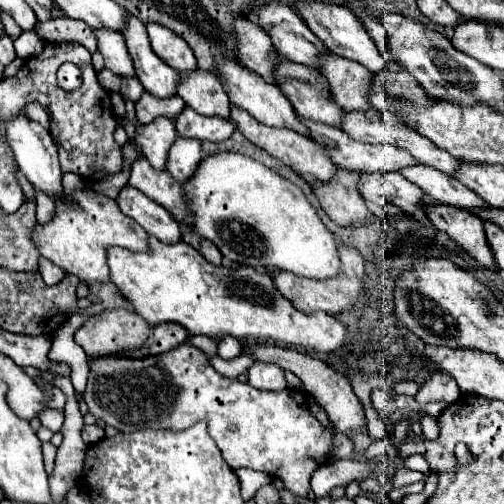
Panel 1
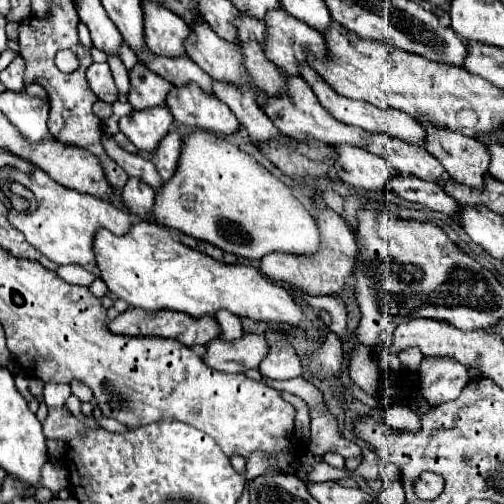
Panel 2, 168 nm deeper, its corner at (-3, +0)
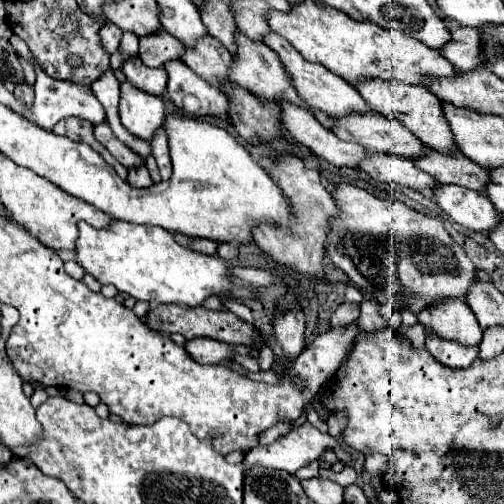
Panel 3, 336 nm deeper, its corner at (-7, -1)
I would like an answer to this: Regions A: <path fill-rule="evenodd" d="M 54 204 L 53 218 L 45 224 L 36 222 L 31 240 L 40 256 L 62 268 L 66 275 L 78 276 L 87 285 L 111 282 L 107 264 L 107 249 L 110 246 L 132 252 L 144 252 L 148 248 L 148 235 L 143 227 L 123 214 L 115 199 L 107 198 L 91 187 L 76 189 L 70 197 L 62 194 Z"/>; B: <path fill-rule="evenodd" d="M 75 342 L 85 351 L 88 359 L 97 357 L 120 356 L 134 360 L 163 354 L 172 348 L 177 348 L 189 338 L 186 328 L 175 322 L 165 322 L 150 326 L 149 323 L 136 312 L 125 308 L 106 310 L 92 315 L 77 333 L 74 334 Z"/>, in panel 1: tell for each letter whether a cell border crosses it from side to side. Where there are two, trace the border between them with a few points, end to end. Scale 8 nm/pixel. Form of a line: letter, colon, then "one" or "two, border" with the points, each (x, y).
A: one
B: one

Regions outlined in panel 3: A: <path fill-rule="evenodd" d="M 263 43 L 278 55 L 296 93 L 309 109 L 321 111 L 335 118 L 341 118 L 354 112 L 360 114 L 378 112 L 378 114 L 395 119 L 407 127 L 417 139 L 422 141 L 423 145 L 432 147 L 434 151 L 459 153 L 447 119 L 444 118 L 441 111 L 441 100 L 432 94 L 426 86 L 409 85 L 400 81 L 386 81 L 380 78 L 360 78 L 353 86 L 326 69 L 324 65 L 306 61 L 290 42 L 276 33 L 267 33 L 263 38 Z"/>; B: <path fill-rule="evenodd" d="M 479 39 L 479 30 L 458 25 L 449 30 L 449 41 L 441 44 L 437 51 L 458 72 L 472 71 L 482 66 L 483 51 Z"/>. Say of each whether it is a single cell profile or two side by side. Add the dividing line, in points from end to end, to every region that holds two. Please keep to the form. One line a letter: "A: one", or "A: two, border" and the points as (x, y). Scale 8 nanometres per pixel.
A: two, border (355, 86), (355, 90), (373, 111)
B: one

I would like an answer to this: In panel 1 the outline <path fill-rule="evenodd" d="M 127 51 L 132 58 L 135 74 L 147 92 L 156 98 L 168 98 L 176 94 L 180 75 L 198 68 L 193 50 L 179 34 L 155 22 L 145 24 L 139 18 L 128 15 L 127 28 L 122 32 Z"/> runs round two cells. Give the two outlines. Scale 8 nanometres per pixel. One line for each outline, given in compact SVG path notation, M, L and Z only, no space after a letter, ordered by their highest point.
M128 15L127 28L122 35L132 58L135 74L145 90L156 98L168 98L176 94L181 73L170 68L153 53L146 24L139 18Z
M148 22L146 29L153 53L170 68L181 74L198 68L193 50L190 50L187 41L179 34L174 34L171 29L155 22Z

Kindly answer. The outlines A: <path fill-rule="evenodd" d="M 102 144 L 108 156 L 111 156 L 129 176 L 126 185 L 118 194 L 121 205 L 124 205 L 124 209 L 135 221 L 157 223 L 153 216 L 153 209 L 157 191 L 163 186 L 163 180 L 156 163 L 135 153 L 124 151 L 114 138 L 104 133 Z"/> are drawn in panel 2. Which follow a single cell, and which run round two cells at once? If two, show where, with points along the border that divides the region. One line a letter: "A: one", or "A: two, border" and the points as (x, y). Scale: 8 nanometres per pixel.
A: two, border (129, 177), (135, 177), (143, 181), (156, 191)

